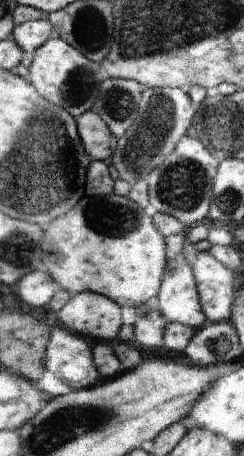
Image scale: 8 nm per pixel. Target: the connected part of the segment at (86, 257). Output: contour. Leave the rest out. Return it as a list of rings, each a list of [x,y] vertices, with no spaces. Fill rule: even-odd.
[[[114,192],[105,196],[86,196],[69,211],[69,215],[61,215],[61,219],[53,219],[49,229],[44,233],[44,271],[56,281],[58,287],[70,293],[95,292],[108,296],[121,307],[143,306],[160,291],[167,270],[165,259],[165,242],[159,235],[151,217],[137,203]]]

